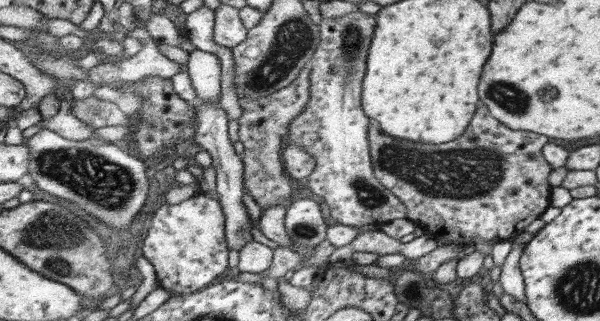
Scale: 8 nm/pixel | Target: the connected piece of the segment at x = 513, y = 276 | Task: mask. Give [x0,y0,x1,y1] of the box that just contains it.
[500,235,525,303]

